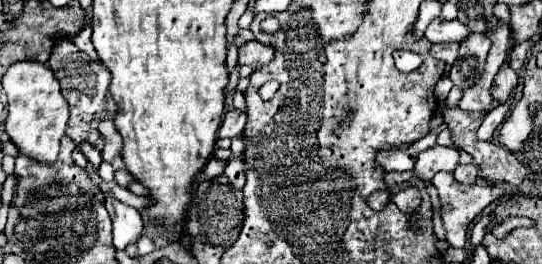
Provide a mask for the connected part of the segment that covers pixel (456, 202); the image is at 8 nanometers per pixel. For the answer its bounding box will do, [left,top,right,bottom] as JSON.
[432,172,504,248]

